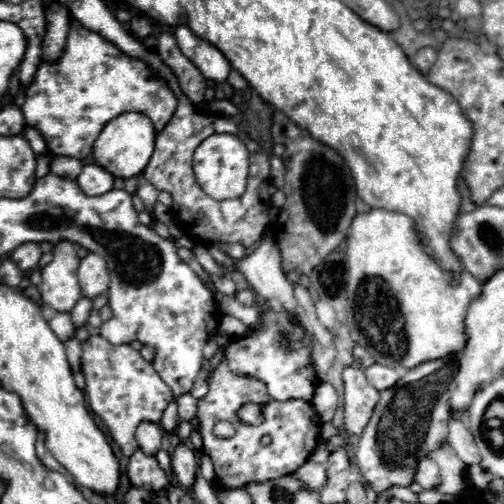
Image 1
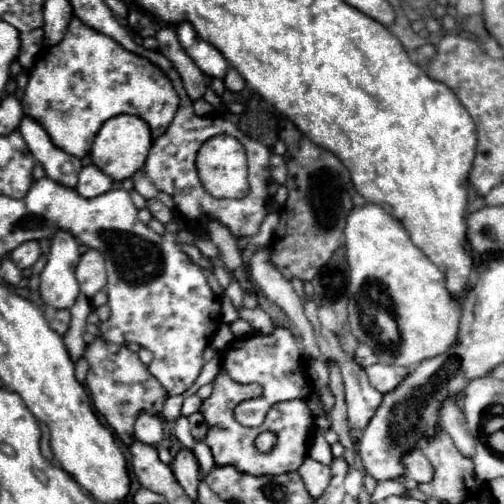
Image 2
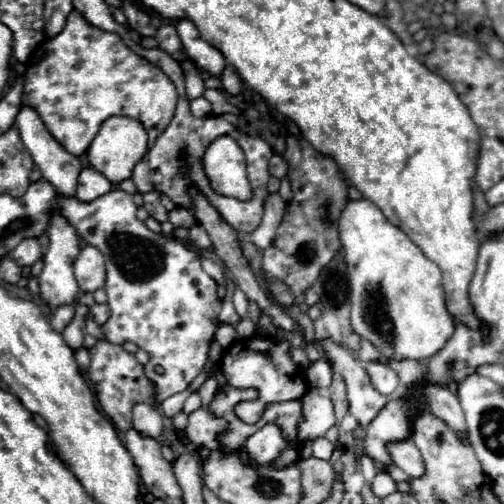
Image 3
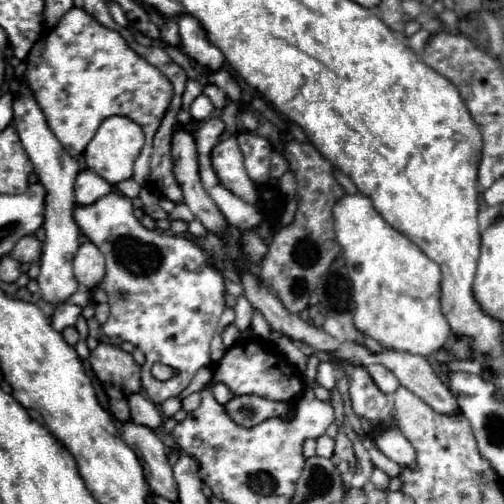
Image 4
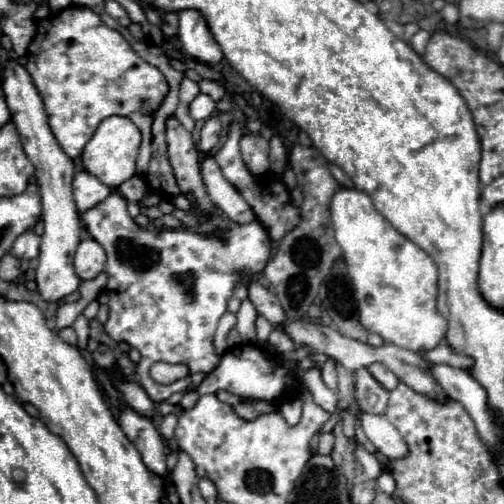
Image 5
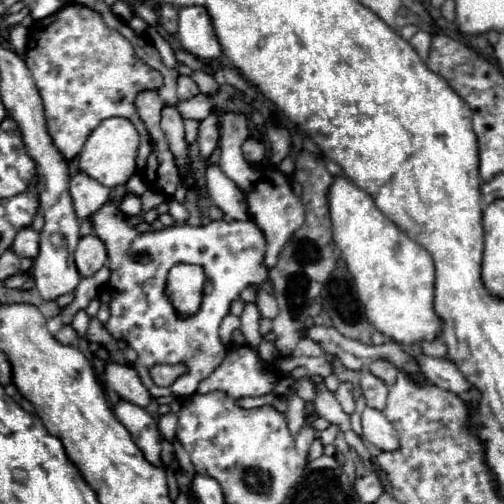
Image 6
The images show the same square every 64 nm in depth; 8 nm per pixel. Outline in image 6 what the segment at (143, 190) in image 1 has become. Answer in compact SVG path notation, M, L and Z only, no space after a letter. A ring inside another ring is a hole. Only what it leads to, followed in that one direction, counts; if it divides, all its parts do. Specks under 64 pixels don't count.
M66 4L62 6L56 14L44 18L44 20L36 20L30 26L30 42L28 42L28 52L26 52L26 66L30 68L34 80L36 80L36 88L44 100L44 108L46 108L46 122L48 122L48 132L52 136L52 140L56 142L58 150L64 154L66 160L72 160L74 156L80 154L86 138L90 136L90 132L106 118L110 116L122 116L128 118L138 134L140 134L140 150L138 150L138 170L142 170L146 166L148 154L150 154L150 136L148 130L144 126L144 122L140 120L134 100L140 92L144 90L158 90L162 88L162 74L154 68L150 68L148 64L144 64L136 54L134 48L130 46L130 42L120 36L120 32L108 28L102 20L102 16L82 4Z

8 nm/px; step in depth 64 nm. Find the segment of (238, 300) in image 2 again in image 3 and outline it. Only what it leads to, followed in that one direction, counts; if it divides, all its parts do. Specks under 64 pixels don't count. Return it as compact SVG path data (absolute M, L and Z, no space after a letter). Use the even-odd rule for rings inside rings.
M236 286L234 288L234 308L240 316L246 316L248 314L248 298L244 296L244 292Z

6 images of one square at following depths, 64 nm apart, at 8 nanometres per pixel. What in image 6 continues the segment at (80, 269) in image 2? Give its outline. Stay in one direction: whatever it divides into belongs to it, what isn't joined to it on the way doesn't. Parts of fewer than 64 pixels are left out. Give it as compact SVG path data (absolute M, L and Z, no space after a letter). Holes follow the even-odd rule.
M94 234L84 236L80 240L80 244L78 244L76 252L74 252L74 258L76 258L76 268L78 268L82 278L96 274L108 262L106 248L104 248L102 240L98 236L94 236Z

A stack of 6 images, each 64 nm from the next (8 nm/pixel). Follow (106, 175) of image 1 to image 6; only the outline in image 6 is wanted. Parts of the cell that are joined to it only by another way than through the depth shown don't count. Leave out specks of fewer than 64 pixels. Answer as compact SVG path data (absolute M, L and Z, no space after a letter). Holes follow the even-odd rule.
M78 172L70 180L70 194L74 200L74 208L78 218L88 218L94 214L102 204L108 202L110 198L110 188L102 186L94 178L86 176L84 172Z

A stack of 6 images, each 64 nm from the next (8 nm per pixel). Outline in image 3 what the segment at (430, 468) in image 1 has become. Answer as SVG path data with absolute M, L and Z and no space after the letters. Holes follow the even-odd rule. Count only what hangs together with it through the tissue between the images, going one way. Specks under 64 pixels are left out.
M402 440L388 446L392 460L398 468L402 468L410 478L420 478L426 472L424 460L420 456L420 450L412 444L412 440Z

